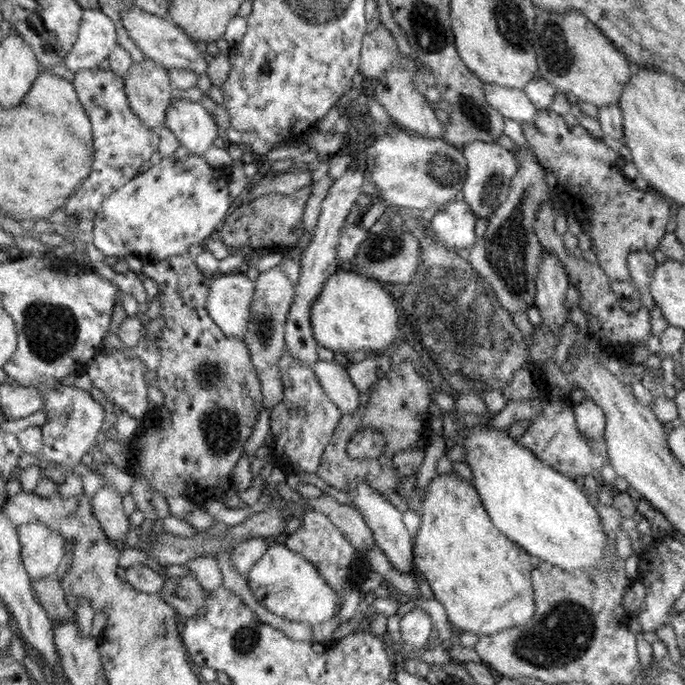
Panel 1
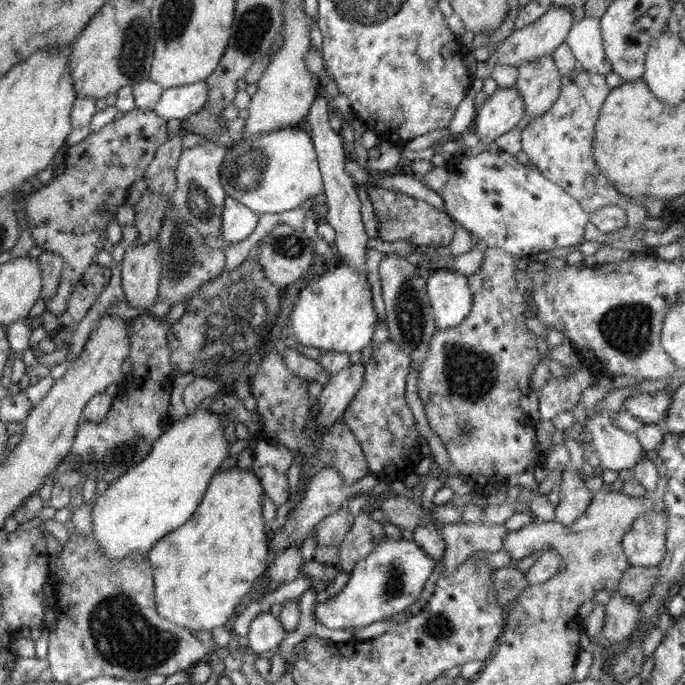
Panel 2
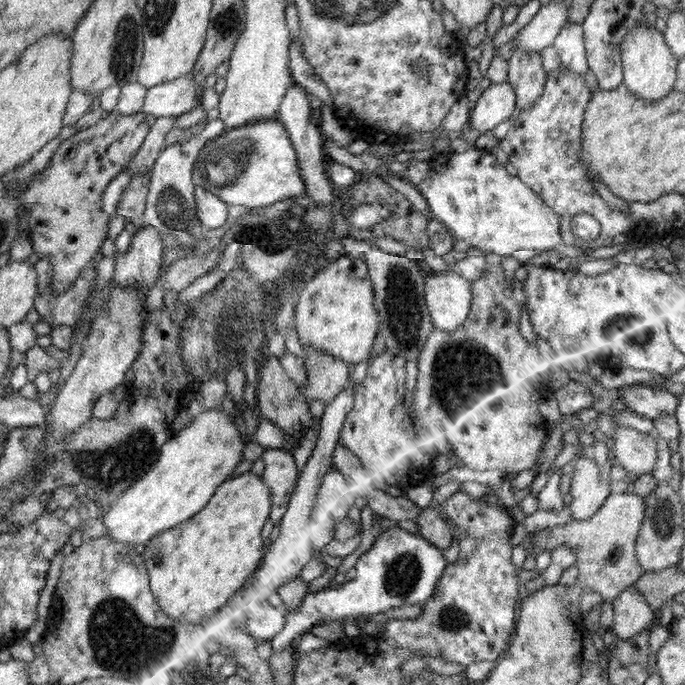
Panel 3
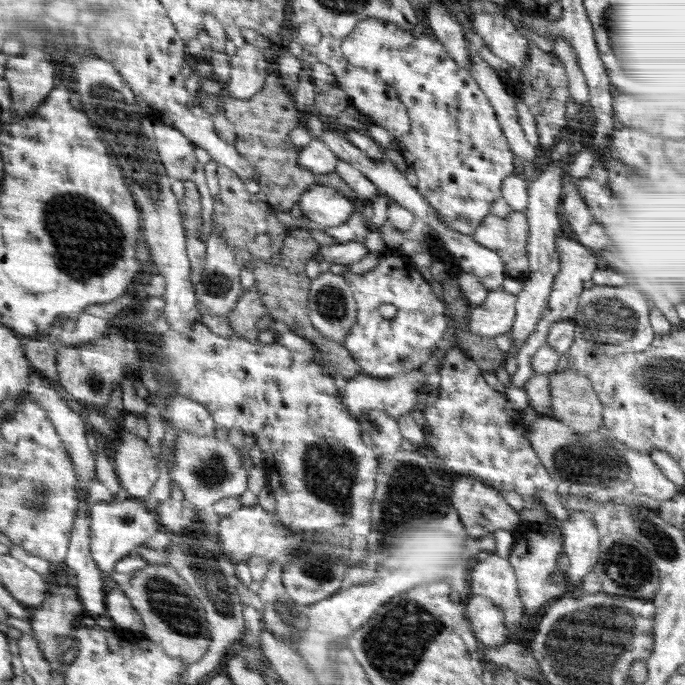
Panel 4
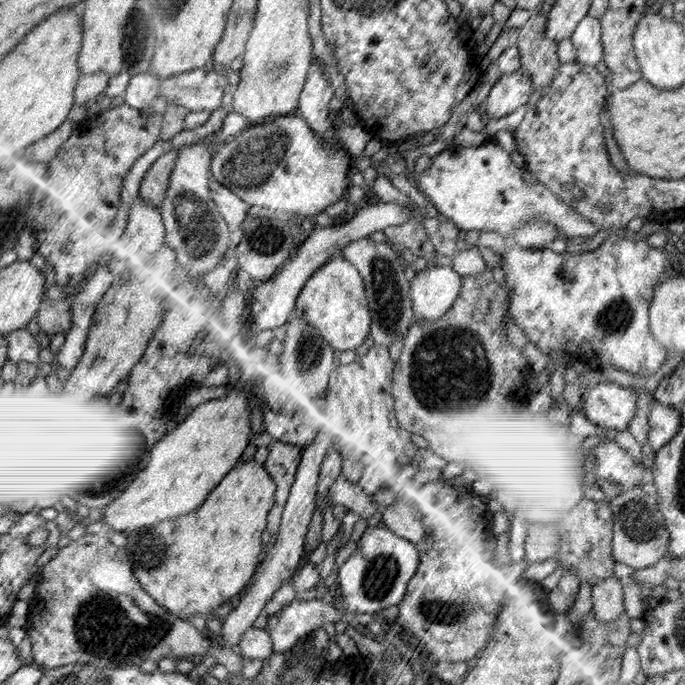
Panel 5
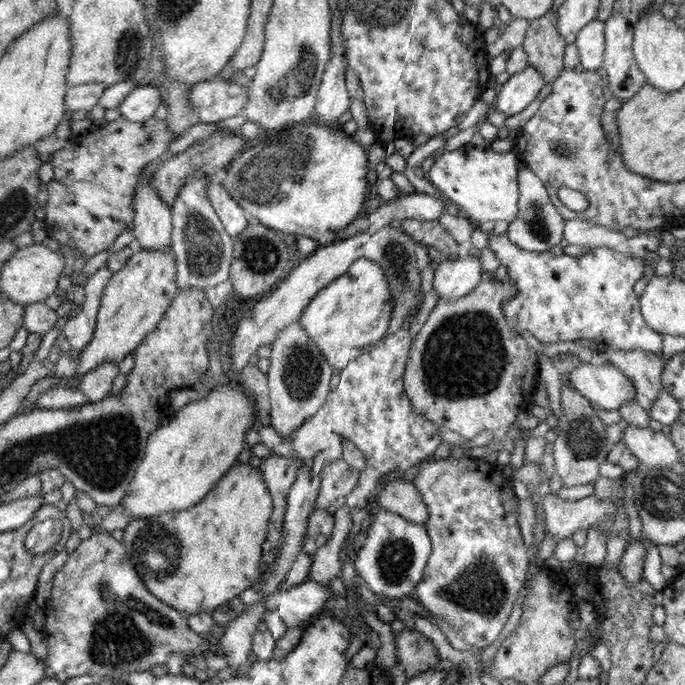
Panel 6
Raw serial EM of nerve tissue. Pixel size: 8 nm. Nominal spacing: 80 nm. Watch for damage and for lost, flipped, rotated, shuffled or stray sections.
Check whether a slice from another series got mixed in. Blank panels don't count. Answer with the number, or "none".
4

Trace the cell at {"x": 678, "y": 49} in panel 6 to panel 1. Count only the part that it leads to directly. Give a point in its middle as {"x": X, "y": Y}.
{"x": 7, "y": 73}

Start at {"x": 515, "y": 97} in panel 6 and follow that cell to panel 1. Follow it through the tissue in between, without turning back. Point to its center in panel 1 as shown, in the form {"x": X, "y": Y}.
{"x": 187, "y": 120}

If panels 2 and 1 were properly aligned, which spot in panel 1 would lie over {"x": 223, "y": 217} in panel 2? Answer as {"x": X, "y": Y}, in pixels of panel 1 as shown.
{"x": 468, "y": 212}

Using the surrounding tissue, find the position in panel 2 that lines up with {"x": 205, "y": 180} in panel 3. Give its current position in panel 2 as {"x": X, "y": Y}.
{"x": 231, "y": 183}

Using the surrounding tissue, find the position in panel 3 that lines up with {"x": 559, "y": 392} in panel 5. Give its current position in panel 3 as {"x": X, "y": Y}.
{"x": 584, "y": 388}

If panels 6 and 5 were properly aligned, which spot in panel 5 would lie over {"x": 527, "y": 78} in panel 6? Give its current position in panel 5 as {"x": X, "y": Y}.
{"x": 520, "y": 73}

